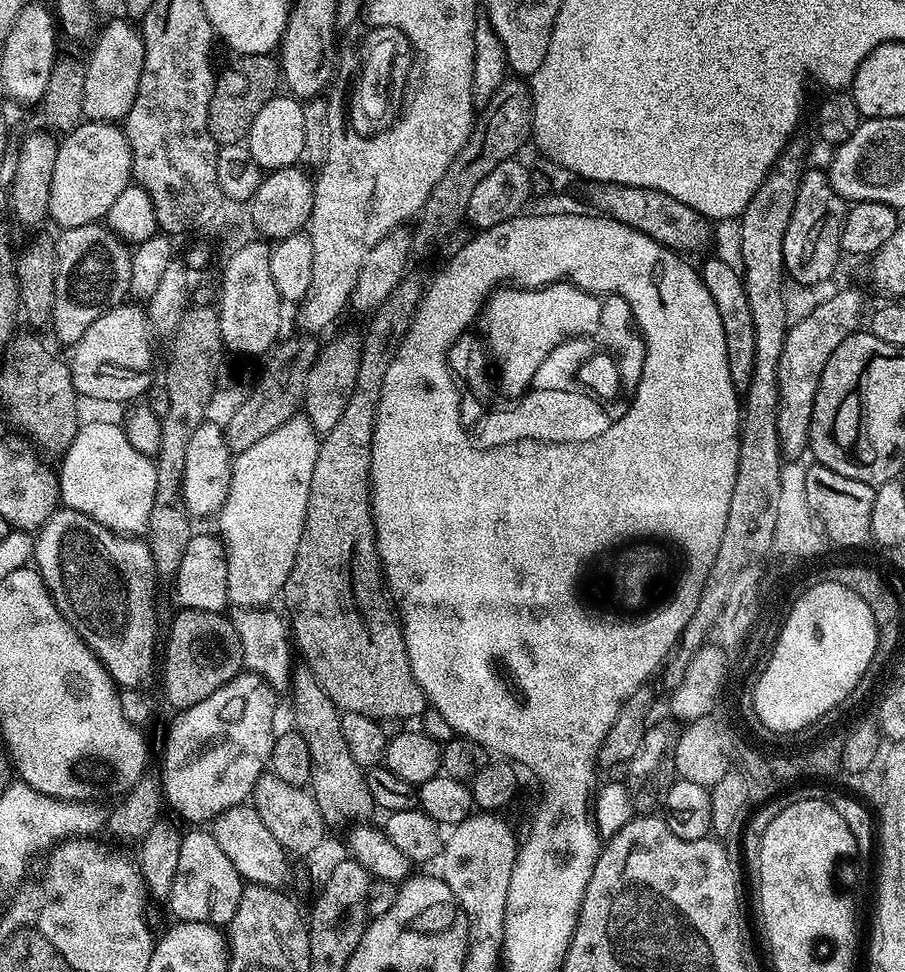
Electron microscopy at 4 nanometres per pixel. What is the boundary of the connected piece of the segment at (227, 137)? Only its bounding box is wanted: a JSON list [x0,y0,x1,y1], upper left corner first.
[208,54,282,146]

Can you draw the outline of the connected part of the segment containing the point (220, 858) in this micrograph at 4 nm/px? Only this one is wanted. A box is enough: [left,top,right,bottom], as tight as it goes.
[166,826,246,926]

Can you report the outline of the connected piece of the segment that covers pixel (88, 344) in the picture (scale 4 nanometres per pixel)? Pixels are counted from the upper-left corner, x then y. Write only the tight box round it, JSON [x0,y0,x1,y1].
[67,303,152,405]

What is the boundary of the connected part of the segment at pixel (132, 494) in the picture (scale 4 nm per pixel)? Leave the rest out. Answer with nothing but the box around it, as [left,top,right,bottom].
[58,420,157,534]

